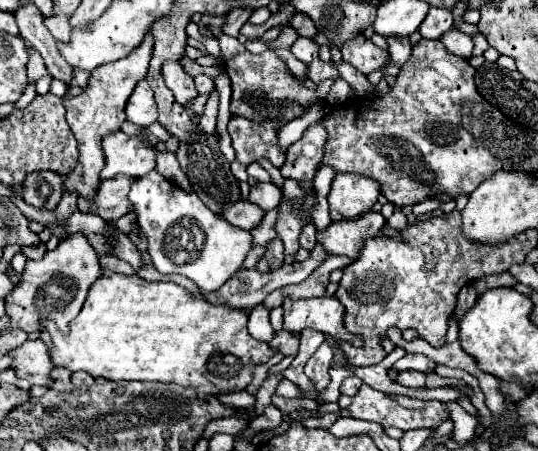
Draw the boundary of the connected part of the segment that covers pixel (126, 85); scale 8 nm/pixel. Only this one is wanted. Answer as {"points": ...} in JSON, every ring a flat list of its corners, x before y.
{"points":[[149,30,145,34,145,40,129,56,125,56,123,60,95,68,91,72,89,84,83,90,83,94,73,96,73,98,63,98,63,104,67,108,67,124,79,144,79,164,75,166,75,170,71,174,67,174,67,178,63,182,63,190,67,190,67,192,75,190,75,192,79,192,79,196,85,196,85,198,95,196,95,190,99,186,99,172,105,162,105,156,101,150,101,138,105,134,117,132,121,128,121,124,125,122,125,102,131,96,137,82,147,76,153,42,155,40]]}

